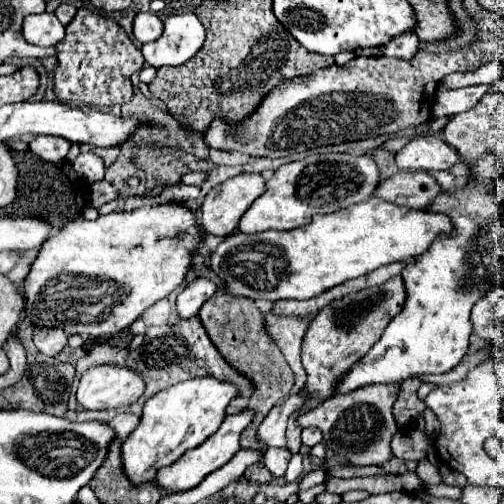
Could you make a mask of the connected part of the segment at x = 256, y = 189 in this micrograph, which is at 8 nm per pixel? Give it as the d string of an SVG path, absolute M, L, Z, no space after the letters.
M240 173L214 187L200 207L202 229L208 235L230 235L246 209L264 193L266 181L262 173Z

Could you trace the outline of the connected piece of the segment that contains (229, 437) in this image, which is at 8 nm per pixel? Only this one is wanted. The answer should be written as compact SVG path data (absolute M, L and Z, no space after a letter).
M246 409L246 411L238 413L238 415L228 415L228 417L224 419L224 423L220 425L220 429L218 429L214 435L210 435L200 447L186 451L176 463L172 463L172 465L160 469L160 471L156 473L156 485L158 485L160 489L164 489L166 495L180 493L180 491L190 491L192 487L198 487L198 485L204 481L206 475L214 473L214 471L220 469L222 465L226 465L226 463L240 451L240 435L242 435L242 431L250 425L252 415L254 415L254 413L252 413L250 409Z

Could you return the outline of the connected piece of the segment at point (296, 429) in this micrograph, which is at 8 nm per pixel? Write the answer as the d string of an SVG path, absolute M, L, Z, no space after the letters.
M302 409L300 413L296 413L296 415L292 415L292 419L288 421L288 431L286 431L286 441L288 441L288 451L292 453L292 455L296 455L298 451L300 451L300 447L302 447L302 439L300 439L300 433L302 433L302 427L296 423L296 417L298 415L302 415L306 409Z

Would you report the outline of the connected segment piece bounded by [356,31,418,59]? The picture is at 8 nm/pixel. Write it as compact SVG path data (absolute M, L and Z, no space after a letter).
M406 31L402 35L396 35L392 41L376 47L376 49L360 49L356 55L374 55L374 57L400 57L410 59L418 51L418 37L414 31Z

